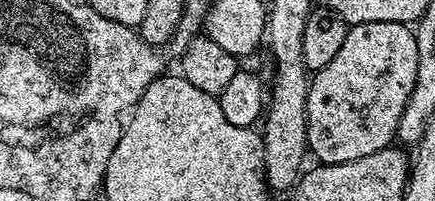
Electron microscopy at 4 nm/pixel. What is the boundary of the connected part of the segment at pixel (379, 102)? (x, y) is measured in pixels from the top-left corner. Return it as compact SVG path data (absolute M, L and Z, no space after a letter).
M359 23L351 25L343 47L335 54L335 59L327 67L312 74L307 95L307 143L308 152L317 156L323 165L351 163L375 151L383 151L394 144L407 99L417 82L419 71L419 51L417 34L408 24L399 23Z

